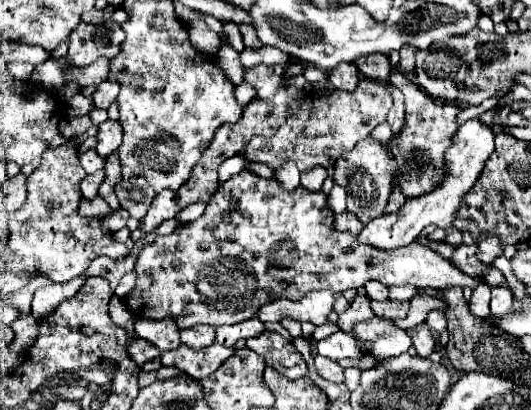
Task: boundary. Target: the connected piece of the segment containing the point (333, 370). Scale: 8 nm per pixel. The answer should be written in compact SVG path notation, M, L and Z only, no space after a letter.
M315 355L315 369L323 379L333 381L333 383L343 383L343 379L345 379L341 365L323 355Z

